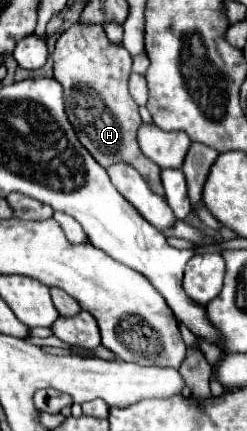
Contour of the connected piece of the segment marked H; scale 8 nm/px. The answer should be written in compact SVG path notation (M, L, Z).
M78 23L72 25L66 33L60 35L60 39L56 41L56 49L52 53L54 59L54 79L62 85L64 89L64 103L66 103L66 113L68 113L68 121L72 123L72 127L76 129L78 141L88 149L88 153L102 165L114 165L116 161L124 161L128 165L132 165L136 171L142 173L144 181L148 183L148 187L162 195L162 183L160 183L160 167L150 161L148 157L144 157L144 153L138 147L136 141L136 129L140 127L142 119L138 115L138 105L136 101L130 97L128 93L128 75L132 73L132 57L130 53L124 49L124 45L114 45L106 33L104 27L100 25L88 25L88 27L80 27Z

